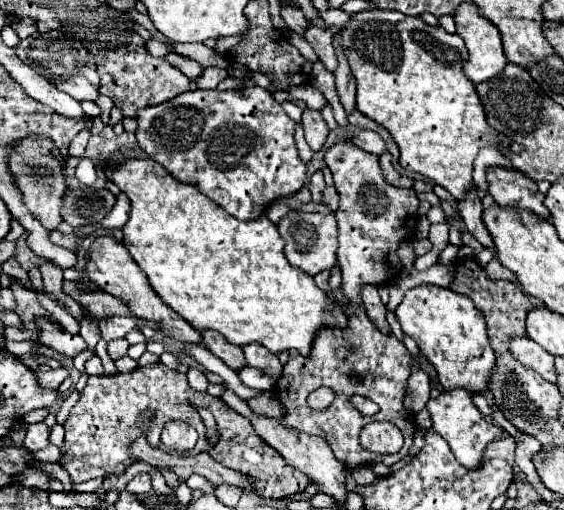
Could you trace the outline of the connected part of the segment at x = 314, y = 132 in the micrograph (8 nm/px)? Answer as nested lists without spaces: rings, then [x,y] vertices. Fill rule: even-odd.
[[[306,109],[302,115],[302,125],[304,125],[306,143],[310,145],[310,149],[320,151],[326,143],[326,137],[328,137],[328,127],[326,127],[326,121],[322,119],[320,111]]]

